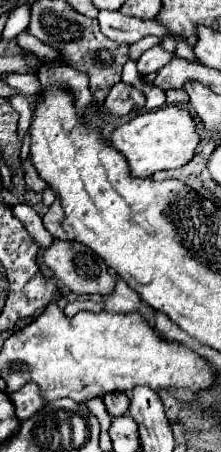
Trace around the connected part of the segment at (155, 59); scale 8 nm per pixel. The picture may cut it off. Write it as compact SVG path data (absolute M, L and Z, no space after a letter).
M155 46L147 52L143 52L143 56L137 60L137 70L141 76L145 74L151 74L151 72L157 72L161 66L165 66L169 60L173 58L173 54L161 50L161 46Z

